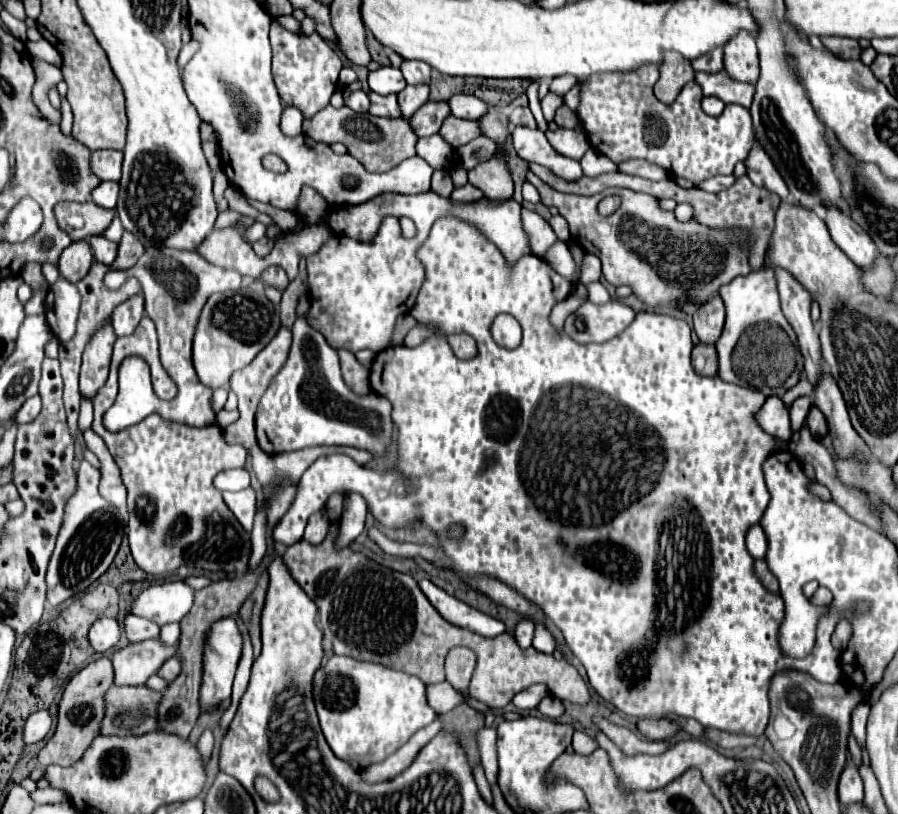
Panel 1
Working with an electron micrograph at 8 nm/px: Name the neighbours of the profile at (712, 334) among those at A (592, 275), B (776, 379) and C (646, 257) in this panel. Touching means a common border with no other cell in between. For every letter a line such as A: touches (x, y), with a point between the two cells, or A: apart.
A: apart
B: touches (725, 316)
C: touches (706, 300)

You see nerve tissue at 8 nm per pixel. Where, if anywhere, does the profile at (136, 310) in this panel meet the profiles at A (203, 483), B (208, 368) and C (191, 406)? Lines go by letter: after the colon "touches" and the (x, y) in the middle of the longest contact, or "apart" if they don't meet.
A: touches (134, 328)
B: apart
C: touches (143, 303)

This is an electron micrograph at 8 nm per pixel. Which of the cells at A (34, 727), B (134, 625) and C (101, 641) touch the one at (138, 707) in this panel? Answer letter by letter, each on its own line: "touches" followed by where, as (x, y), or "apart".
A: apart
B: apart
C: apart

